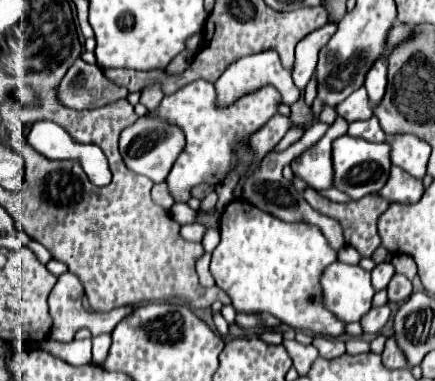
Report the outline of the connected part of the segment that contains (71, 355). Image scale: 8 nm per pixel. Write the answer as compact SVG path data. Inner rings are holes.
M46 339L38 345L40 349L54 353L56 357L64 359L70 365L84 365L84 363L92 363L92 353L90 353L90 339L74 339L70 343L60 343L60 341L52 341Z

